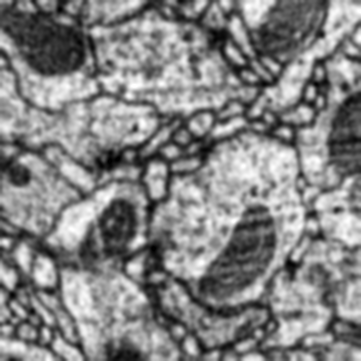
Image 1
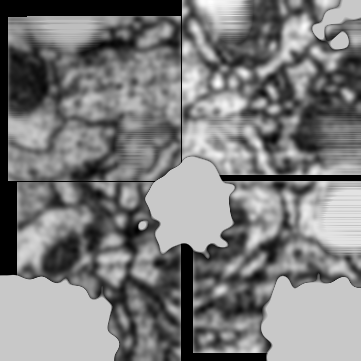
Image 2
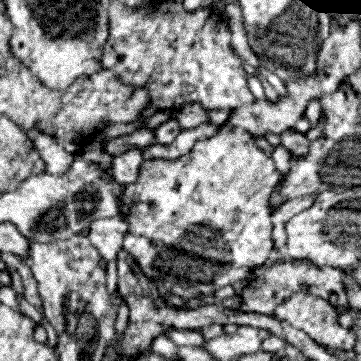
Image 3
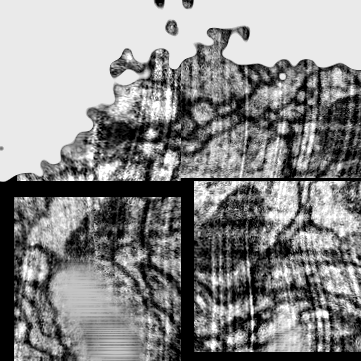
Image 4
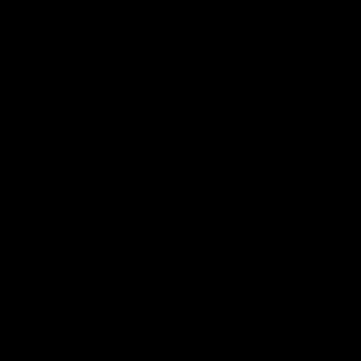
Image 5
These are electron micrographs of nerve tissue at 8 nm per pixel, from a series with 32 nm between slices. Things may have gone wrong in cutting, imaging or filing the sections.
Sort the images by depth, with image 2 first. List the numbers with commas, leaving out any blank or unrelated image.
2, 3, 4, 1

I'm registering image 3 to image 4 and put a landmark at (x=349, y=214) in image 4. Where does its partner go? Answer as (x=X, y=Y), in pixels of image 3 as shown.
(x=329, y=242)

